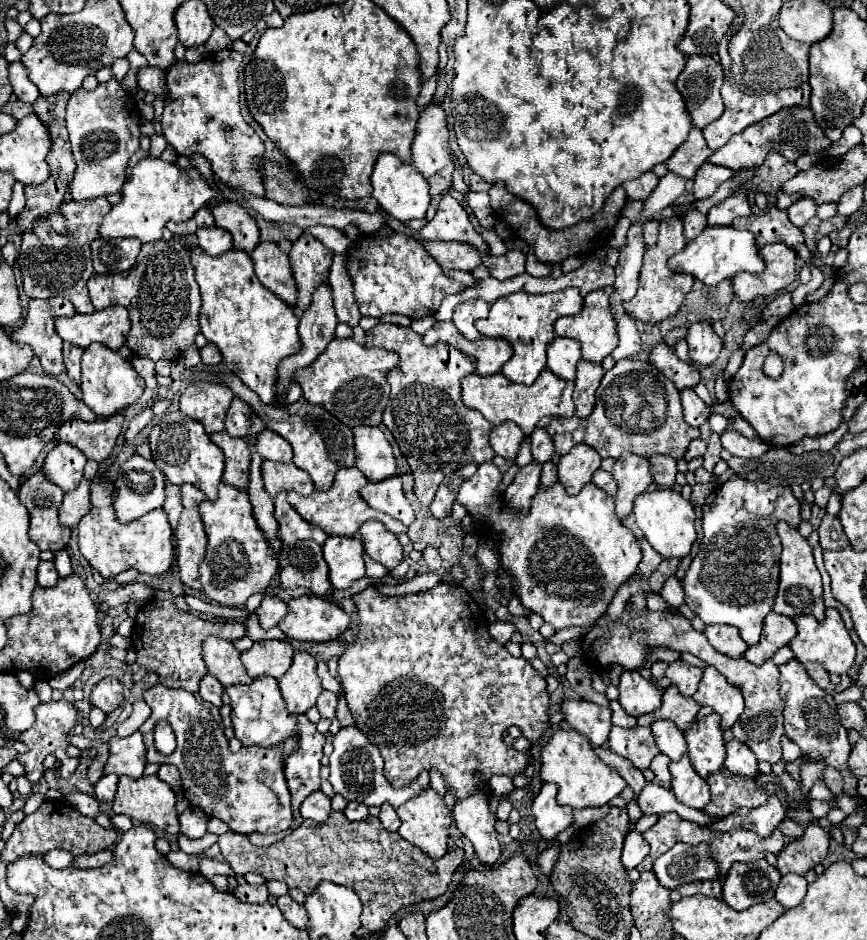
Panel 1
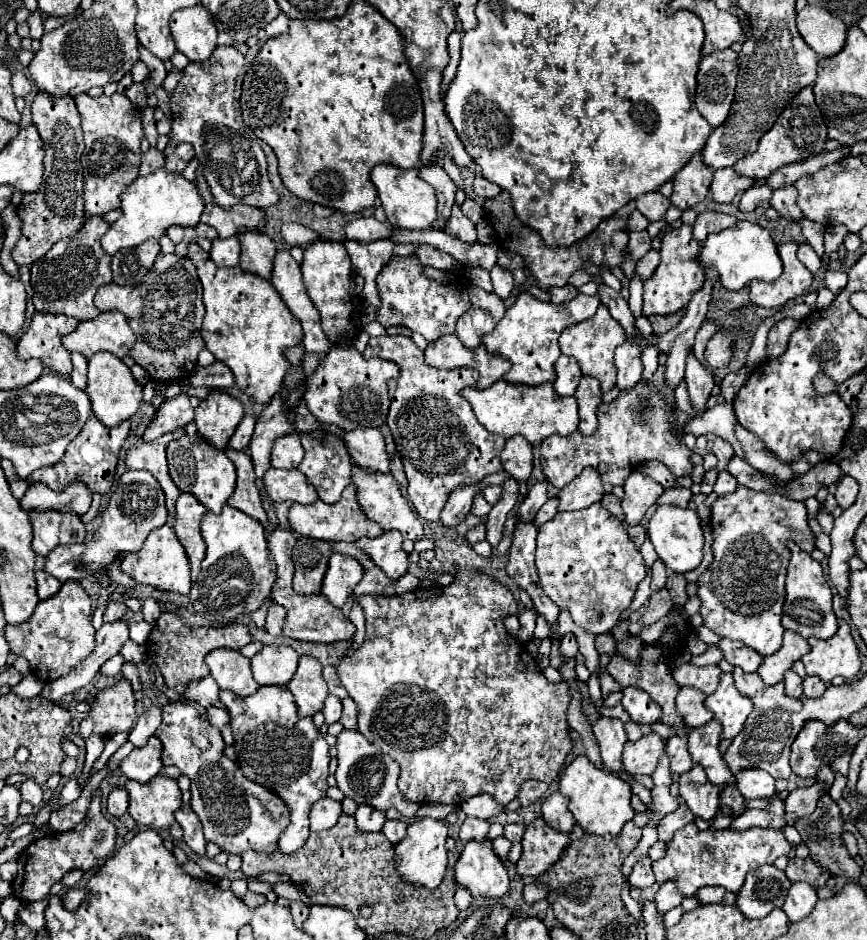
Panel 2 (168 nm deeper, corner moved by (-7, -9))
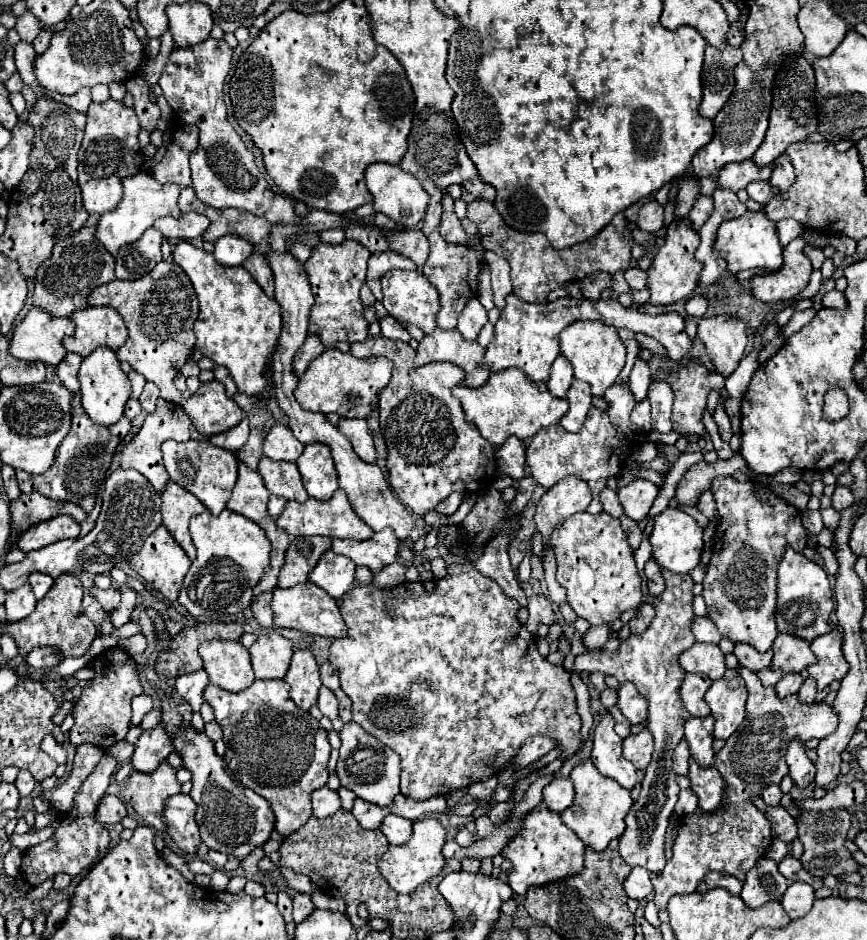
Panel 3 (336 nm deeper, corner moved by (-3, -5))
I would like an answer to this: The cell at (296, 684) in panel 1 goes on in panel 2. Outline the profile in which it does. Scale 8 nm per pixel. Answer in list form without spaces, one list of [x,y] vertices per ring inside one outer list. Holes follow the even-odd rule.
[[[303,655],[299,659],[299,667],[293,679],[287,683],[287,689],[295,695],[295,703],[301,717],[315,715],[317,711],[321,711],[327,697],[327,683],[321,675],[321,663],[313,657]]]

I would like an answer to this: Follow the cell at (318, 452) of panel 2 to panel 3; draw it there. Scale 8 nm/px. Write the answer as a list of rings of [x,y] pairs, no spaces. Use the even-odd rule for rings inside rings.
[[[309,443],[297,459],[299,473],[307,493],[319,501],[327,501],[337,489],[337,469],[329,447],[323,443]]]

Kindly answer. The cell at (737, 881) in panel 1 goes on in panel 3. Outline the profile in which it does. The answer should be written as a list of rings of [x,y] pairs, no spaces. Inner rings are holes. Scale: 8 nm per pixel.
[[[761,857],[761,861],[757,861],[757,865],[747,873],[739,897],[747,907],[755,909],[765,905],[767,901],[781,899],[787,887],[789,881],[781,877],[777,863],[769,857]]]

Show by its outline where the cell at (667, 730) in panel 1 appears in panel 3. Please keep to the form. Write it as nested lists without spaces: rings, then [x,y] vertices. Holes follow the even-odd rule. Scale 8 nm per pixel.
[[[683,739],[673,751],[673,771],[677,775],[687,775],[687,767],[689,767],[689,747],[687,741]]]

